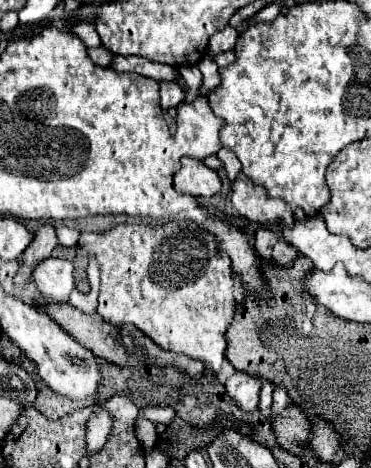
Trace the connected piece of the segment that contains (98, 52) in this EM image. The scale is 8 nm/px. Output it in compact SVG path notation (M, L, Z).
M103 45L101 47L88 48L87 52L95 64L101 67L110 67L111 59L113 59L113 54Z

